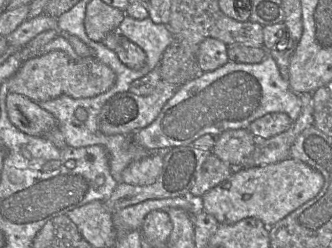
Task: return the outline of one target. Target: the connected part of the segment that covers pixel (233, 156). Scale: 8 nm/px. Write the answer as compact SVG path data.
M248 128L227 130L216 138L211 153L234 169L243 168L255 145L256 137Z

